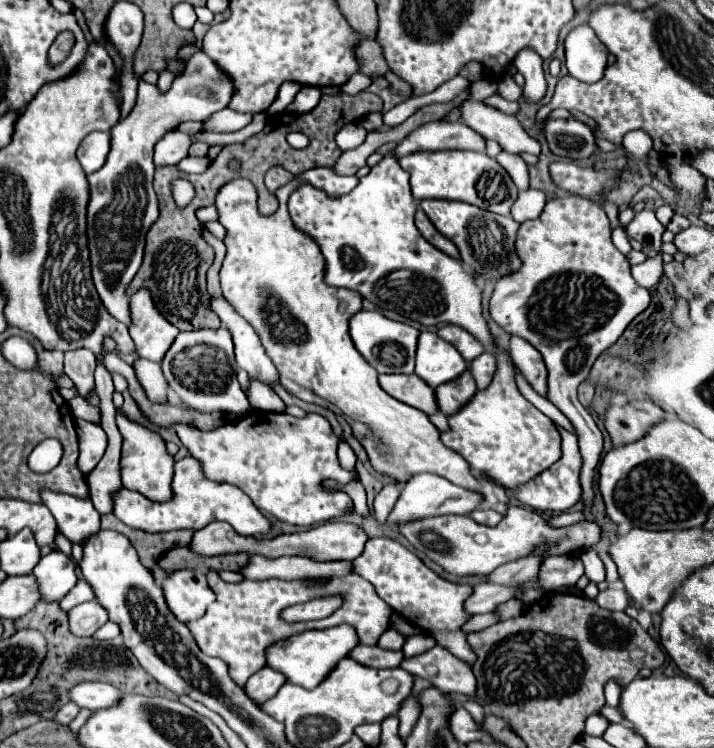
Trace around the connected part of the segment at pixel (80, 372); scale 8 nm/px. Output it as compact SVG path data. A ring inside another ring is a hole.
M86 348L64 354L64 372L78 386L80 396L86 396L92 390L94 368L96 368L96 356Z

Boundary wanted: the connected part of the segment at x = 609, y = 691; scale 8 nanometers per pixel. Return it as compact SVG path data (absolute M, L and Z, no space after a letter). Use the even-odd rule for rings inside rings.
M608 682L604 692L606 692L606 704L612 706L612 708L618 708L618 704L620 704L620 692L622 692L620 686L616 682Z

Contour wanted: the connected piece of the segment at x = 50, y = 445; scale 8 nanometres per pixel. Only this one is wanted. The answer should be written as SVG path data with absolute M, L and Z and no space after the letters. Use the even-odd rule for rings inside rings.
M54 438L44 440L30 454L30 468L34 472L50 472L60 462L60 442Z

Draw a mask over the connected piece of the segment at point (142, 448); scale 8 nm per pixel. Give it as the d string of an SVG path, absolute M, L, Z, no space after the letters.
M122 408L116 410L116 424L118 430L124 438L122 442L122 460L120 460L120 476L122 476L122 484L130 490L138 490L140 494L144 494L146 498L154 500L154 502L164 502L172 498L172 468L174 468L174 458L166 452L166 442L162 440L162 436L134 420L130 420Z

